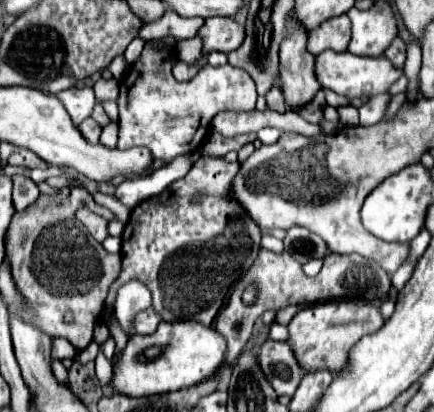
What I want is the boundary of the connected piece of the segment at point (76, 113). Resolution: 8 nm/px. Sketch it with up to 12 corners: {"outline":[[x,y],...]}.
{"outline":[[89,86],[63,90],[57,98],[75,126],[97,104]]}

